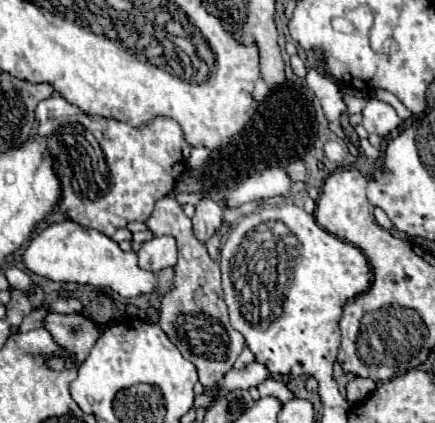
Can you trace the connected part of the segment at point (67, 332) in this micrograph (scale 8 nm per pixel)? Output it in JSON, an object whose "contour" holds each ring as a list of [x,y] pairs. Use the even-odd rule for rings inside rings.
{"contour":[[[47,312],[43,326],[53,336],[55,344],[63,350],[61,354],[43,356],[47,368],[51,370],[79,370],[79,366],[85,362],[87,354],[91,352],[93,344],[99,338],[97,326],[83,314],[57,314]],[[79,326],[79,332],[73,332],[73,328]]]}

